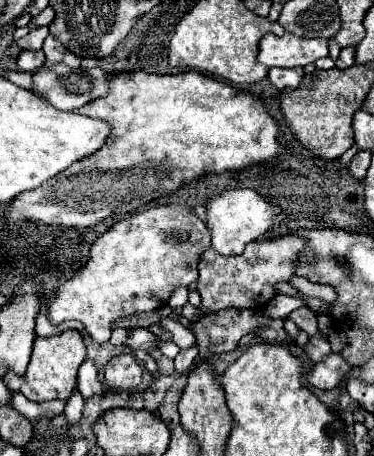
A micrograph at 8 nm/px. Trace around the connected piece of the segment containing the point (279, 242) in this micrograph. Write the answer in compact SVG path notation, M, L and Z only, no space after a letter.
M281 236L275 240L259 240L247 244L243 254L239 256L221 256L213 248L205 250L201 260L199 260L199 286L197 292L201 294L201 306L199 312L217 312L221 308L257 308L265 306L273 296L275 296L275 284L277 282L289 282L291 276L295 274L295 264L293 258L305 248L305 240L297 236Z

